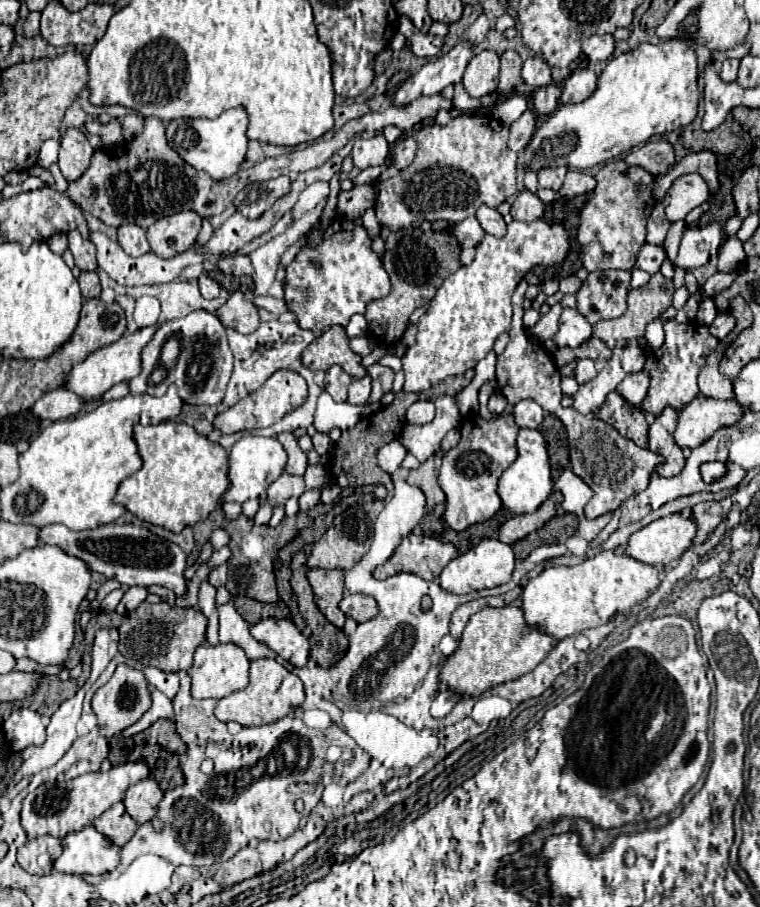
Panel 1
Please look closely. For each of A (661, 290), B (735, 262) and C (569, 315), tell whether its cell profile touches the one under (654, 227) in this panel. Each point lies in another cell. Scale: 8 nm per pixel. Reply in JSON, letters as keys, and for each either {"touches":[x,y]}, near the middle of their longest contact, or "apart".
{"A":"apart","B":"apart","C":"apart"}

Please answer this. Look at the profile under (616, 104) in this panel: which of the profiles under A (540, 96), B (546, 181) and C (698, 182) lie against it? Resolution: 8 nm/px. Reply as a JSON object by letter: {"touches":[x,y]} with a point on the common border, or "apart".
{"A":{"touches":[553,112]},"B":{"touches":[553,167]},"C":"apart"}

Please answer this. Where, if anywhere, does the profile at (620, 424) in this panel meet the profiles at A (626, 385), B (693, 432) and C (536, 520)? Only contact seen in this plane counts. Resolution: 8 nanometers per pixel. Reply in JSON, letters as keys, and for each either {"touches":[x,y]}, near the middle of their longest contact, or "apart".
{"A":{"touches":[627,400]},"B":"apart","C":"apart"}

